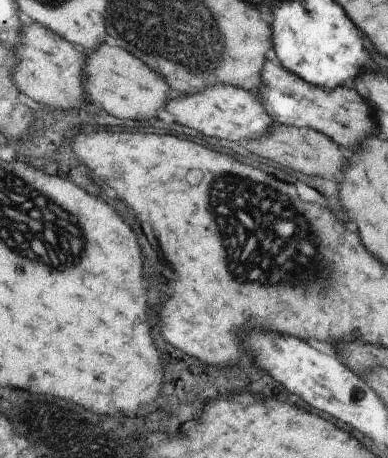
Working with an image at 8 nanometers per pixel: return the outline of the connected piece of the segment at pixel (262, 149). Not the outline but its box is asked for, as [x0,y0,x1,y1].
[243,125,346,177]

